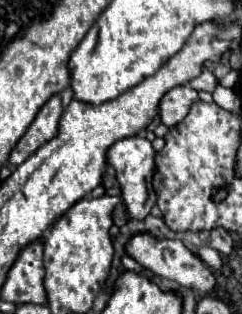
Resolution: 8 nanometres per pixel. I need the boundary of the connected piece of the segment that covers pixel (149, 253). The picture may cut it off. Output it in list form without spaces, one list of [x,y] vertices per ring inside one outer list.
[[[139,233],[135,235],[129,245],[127,245],[127,253],[137,261],[141,263],[145,269],[151,269],[153,273],[161,275],[163,279],[169,279],[169,281],[177,281],[179,285],[183,287],[189,287],[193,289],[195,293],[199,295],[205,295],[205,293],[211,293],[215,289],[215,277],[211,275],[209,267],[197,257],[193,255],[181,241],[161,241],[161,239],[155,239],[147,233]]]

